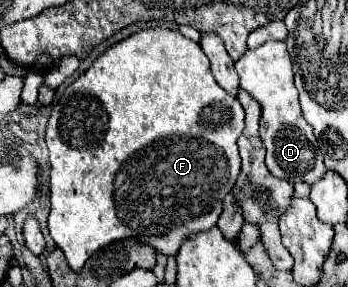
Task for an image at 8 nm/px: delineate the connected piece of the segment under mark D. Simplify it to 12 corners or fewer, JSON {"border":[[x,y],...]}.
{"border":[[285,42],[235,70],[261,104],[267,168],[287,182],[327,168],[299,106]]}

